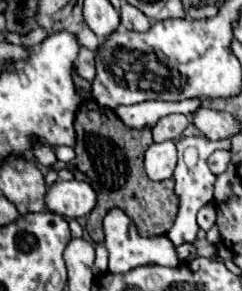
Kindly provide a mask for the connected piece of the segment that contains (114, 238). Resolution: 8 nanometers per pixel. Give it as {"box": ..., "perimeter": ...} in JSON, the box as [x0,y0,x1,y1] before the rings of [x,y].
{"box":[104,208,184,274],"perimeter":[[[112,208],[112,212],[108,212],[108,216],[104,218],[104,234],[106,234],[106,248],[110,252],[110,272],[114,274],[126,274],[132,268],[138,266],[146,266],[146,264],[164,264],[170,268],[180,268],[184,262],[178,258],[176,246],[166,238],[166,236],[152,236],[152,238],[142,238],[136,232],[136,226],[132,224],[132,220],[128,220],[128,216],[124,216],[124,212],[120,212],[118,208]]]}

